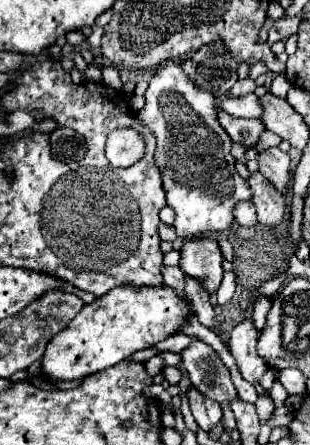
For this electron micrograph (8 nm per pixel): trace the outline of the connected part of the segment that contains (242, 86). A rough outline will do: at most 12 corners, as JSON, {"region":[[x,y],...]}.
{"region":[[252,78],[238,80],[230,94],[254,92],[256,82]]}

